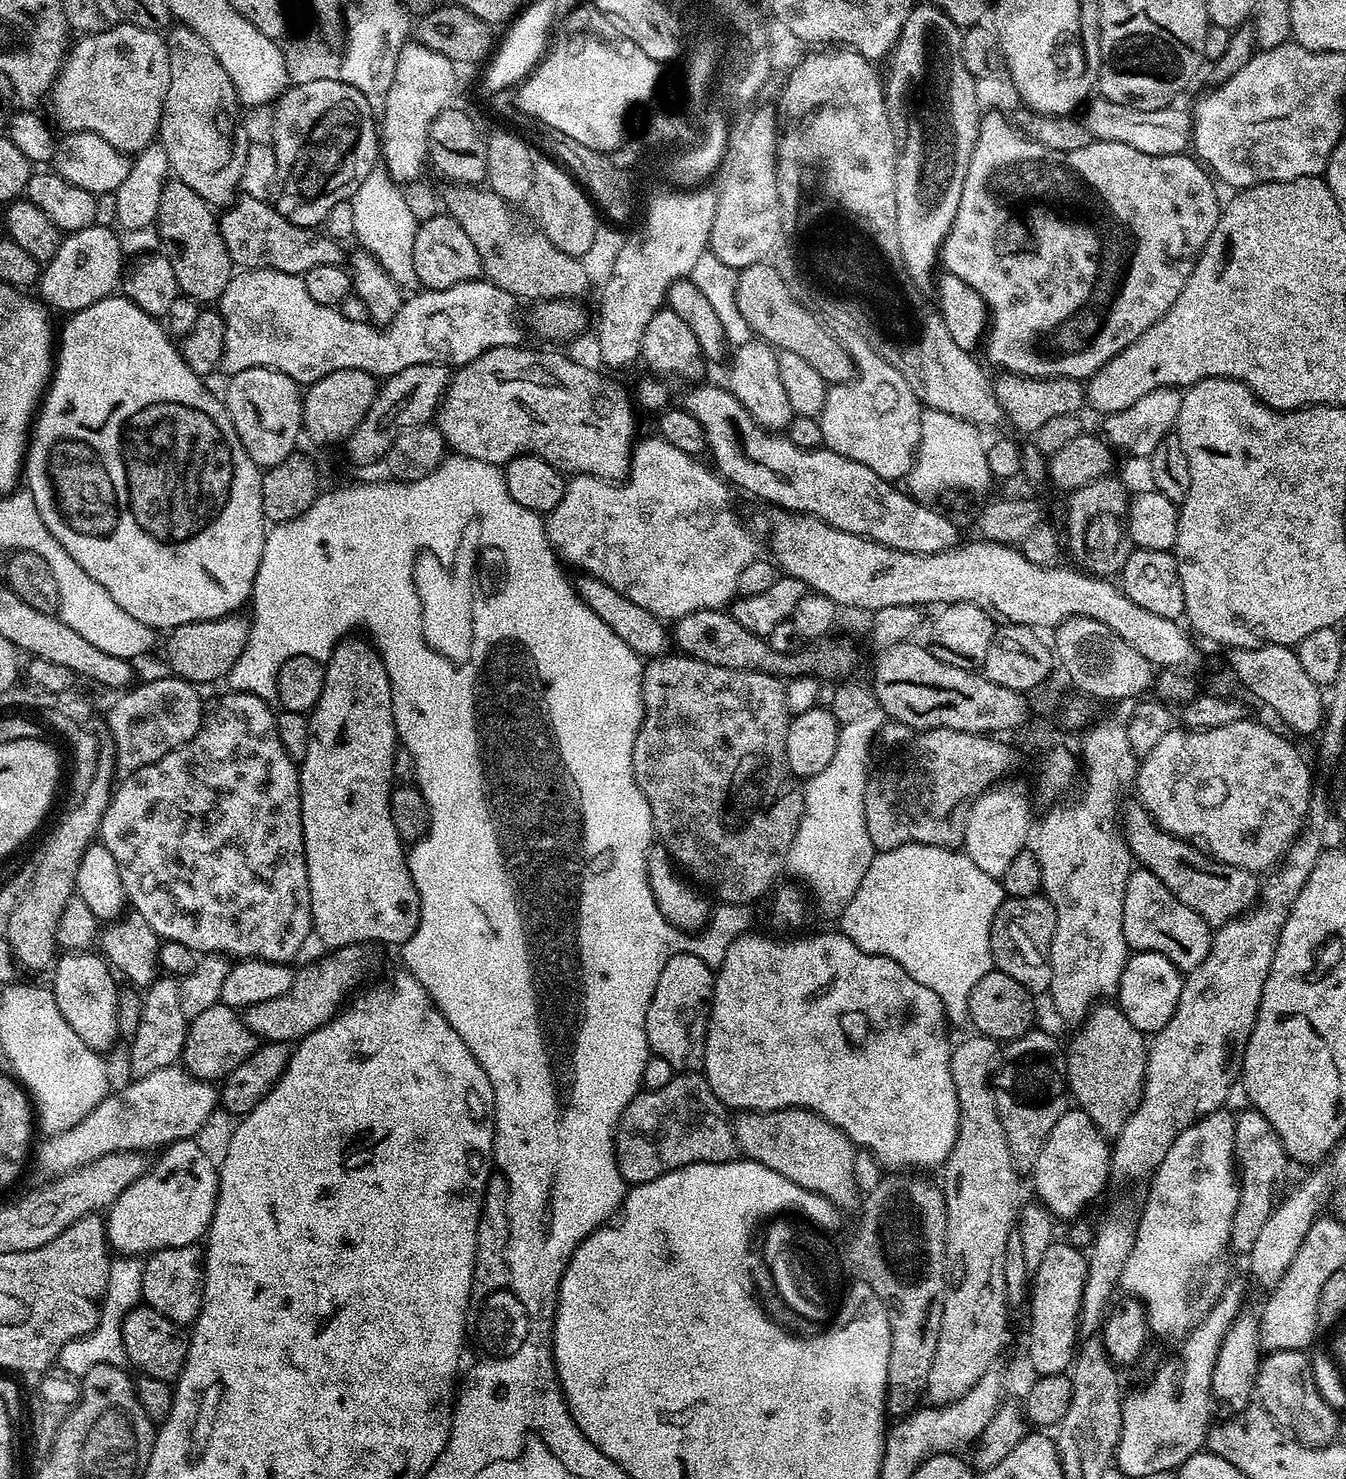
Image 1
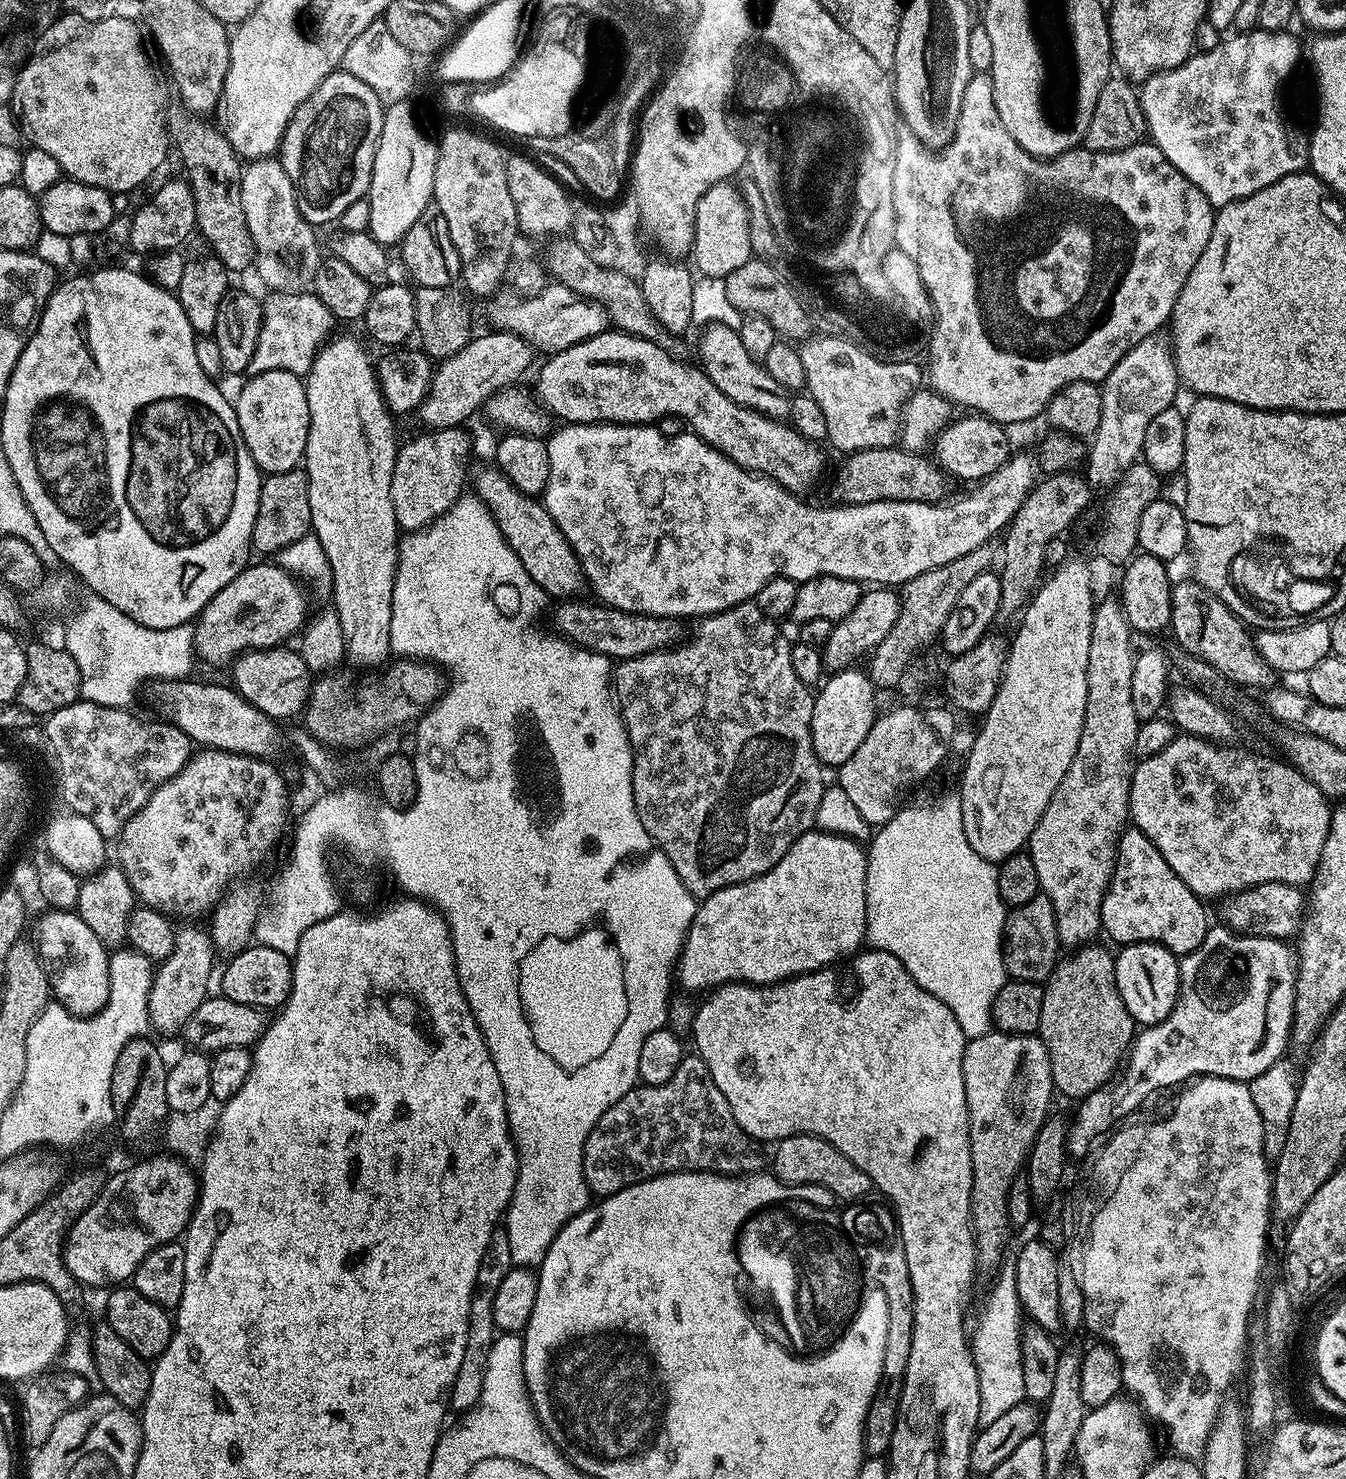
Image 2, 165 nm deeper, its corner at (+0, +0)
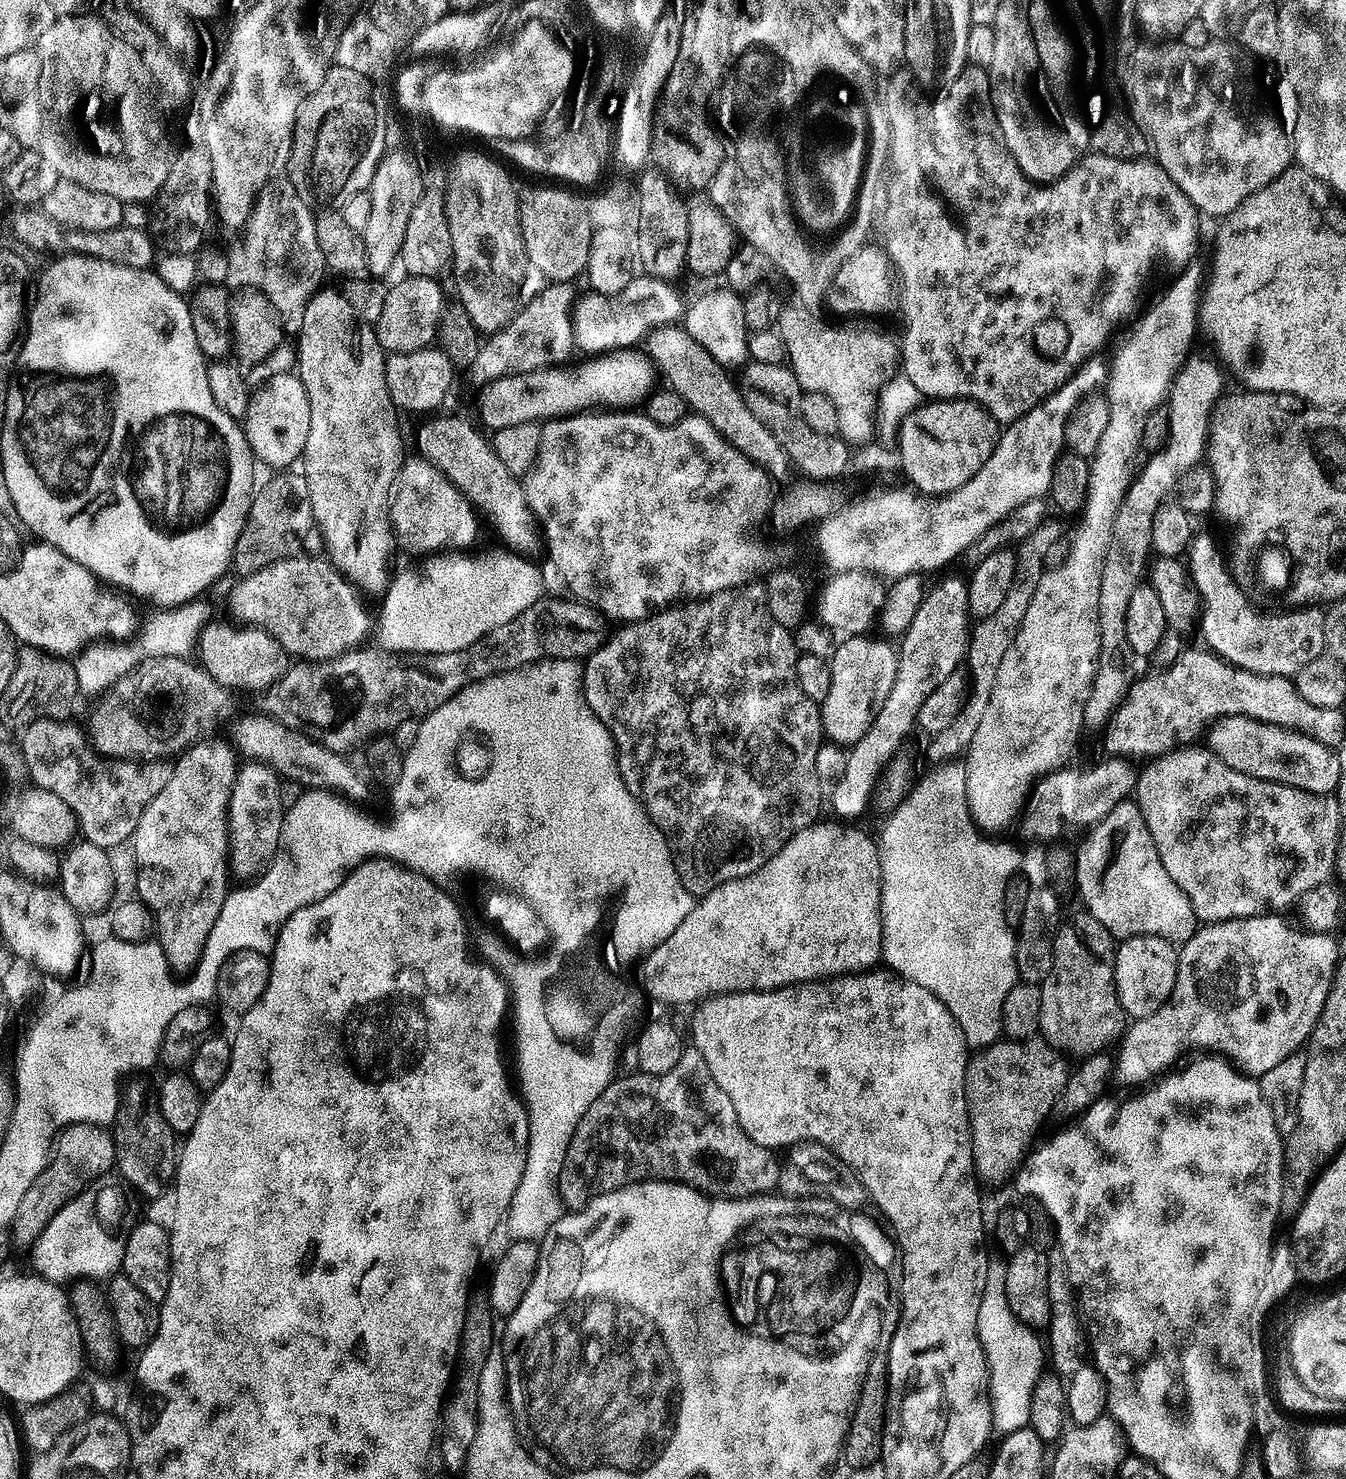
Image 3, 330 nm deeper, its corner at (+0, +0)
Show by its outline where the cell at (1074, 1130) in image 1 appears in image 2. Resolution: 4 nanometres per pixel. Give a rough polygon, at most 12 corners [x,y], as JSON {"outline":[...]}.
{"outline":[[1209,927],[1180,996],[1077,1103],[1088,1156],[1159,1088],[1247,1082],[1285,1055],[1283,939]]}

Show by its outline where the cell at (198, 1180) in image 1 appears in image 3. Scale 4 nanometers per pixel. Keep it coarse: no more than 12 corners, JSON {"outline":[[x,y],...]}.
{"outline":[[121,1185],[66,1202],[30,1245],[40,1279],[104,1282],[130,1227]]}

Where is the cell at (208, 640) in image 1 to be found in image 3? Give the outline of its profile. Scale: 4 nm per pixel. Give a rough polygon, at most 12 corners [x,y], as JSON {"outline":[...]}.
{"outline":[[301,554],[237,579],[232,612],[289,657],[333,662],[372,628],[361,589]]}

